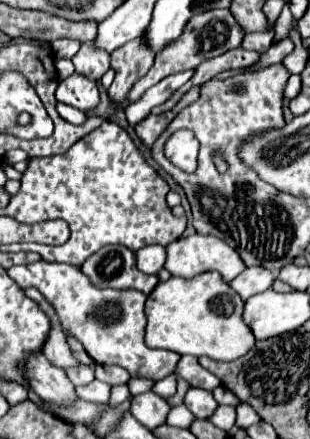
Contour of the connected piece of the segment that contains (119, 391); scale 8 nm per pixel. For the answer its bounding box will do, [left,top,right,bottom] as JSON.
[108,385,130,407]

